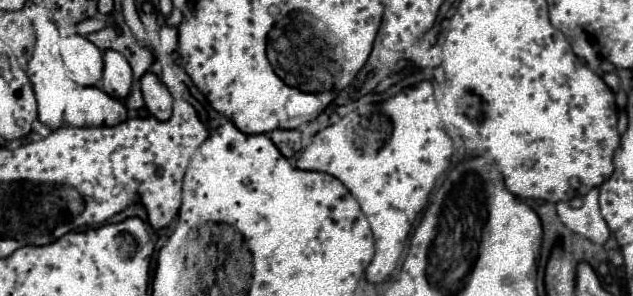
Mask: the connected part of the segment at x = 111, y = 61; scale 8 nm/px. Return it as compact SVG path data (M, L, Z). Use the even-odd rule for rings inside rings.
M105 50L103 52L105 68L103 68L103 78L101 78L101 88L117 100L127 100L133 84L133 72L129 62L121 52L115 50Z

